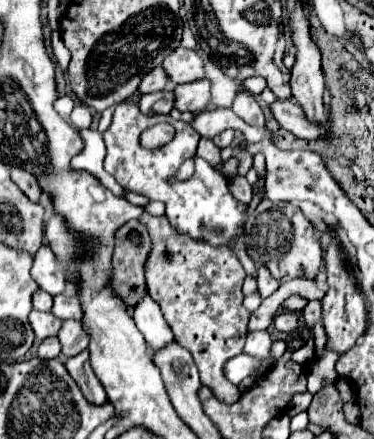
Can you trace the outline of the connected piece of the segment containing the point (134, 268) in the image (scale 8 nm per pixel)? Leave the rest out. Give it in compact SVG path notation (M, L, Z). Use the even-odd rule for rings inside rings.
M130 220L118 230L112 258L114 264L112 288L118 296L124 298L130 312L134 308L134 302L142 294L146 294L144 262L148 252L150 252L150 236L148 230L138 220Z

